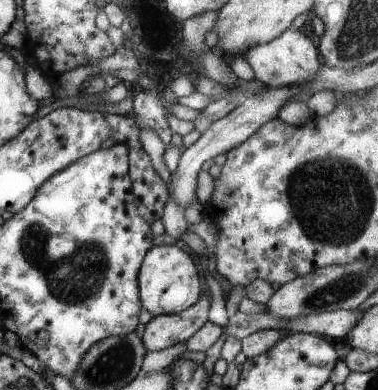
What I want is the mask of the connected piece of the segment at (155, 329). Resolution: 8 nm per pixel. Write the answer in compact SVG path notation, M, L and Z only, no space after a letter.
M207 286L202 300L181 313L153 316L145 326L142 340L149 351L161 351L177 343L186 342L202 325L207 323L210 307Z

